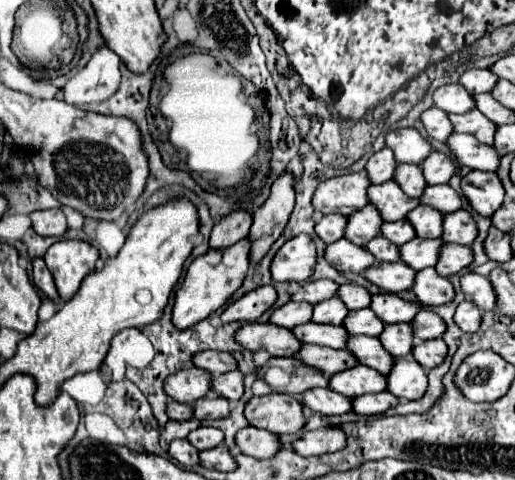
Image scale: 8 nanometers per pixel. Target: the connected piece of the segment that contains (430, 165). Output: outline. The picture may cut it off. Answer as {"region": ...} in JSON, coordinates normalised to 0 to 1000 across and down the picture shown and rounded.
{"region":[[[839,317],[816,346],[823,358],[827,383],[835,383],[835,388],[839,383],[866,383],[878,371],[878,363],[885,358],[882,338],[854,317]]]}

